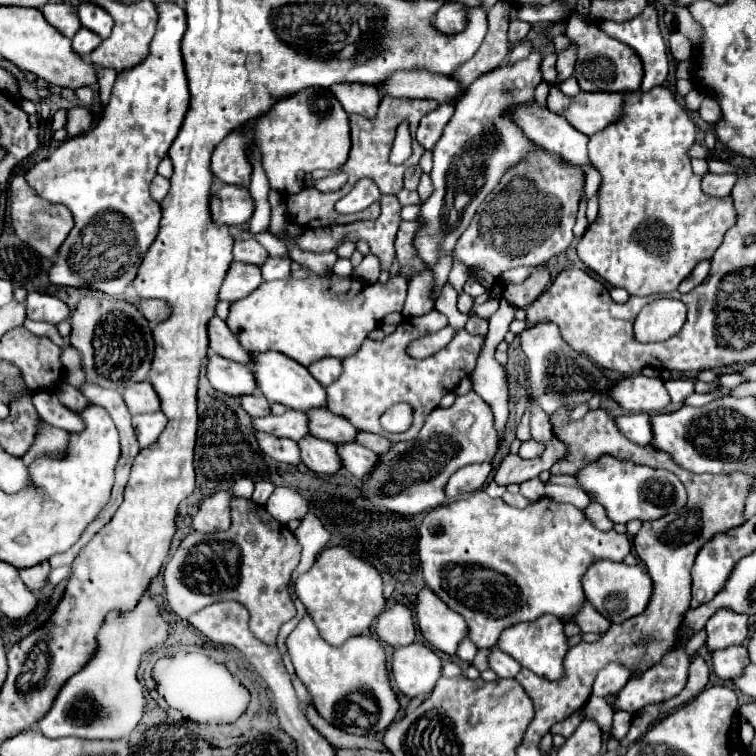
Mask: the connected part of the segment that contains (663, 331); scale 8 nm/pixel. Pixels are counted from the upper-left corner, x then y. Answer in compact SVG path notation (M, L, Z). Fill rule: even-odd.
M660 300L656 306L652 306L652 304L644 306L642 312L638 314L636 322L634 322L636 340L640 340L640 342L662 342L662 340L668 340L670 336L674 336L682 328L684 320L686 320L686 306L680 300L678 302L676 300ZM648 308L652 308L652 312L644 318L644 312Z

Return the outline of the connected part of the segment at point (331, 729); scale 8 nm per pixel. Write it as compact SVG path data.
M312 706L306 708L306 716L312 722L312 726L324 736L328 738L328 742L336 748L374 748L374 750L382 750L384 746L380 742L372 742L364 736L356 736L356 734L346 734L344 730L338 730L336 726L328 724Z

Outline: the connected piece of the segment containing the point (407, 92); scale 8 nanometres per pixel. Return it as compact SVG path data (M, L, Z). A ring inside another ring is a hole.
M396 72L390 80L378 86L386 96L406 96L406 98L434 98L446 104L450 98L458 96L458 84L450 76L420 72Z

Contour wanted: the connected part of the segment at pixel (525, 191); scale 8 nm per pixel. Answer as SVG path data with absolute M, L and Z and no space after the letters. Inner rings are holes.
M540 152L540 154L528 156L518 166L510 168L502 176L502 188L494 188L492 194L484 200L484 204L480 204L476 216L472 218L472 224L456 242L456 258L466 268L470 270L480 268L494 278L500 278L502 272L516 266L538 266L548 262L550 258L564 252L574 240L572 228L576 222L578 198L580 198L582 186L584 186L582 170L578 166L560 164L558 154Z

